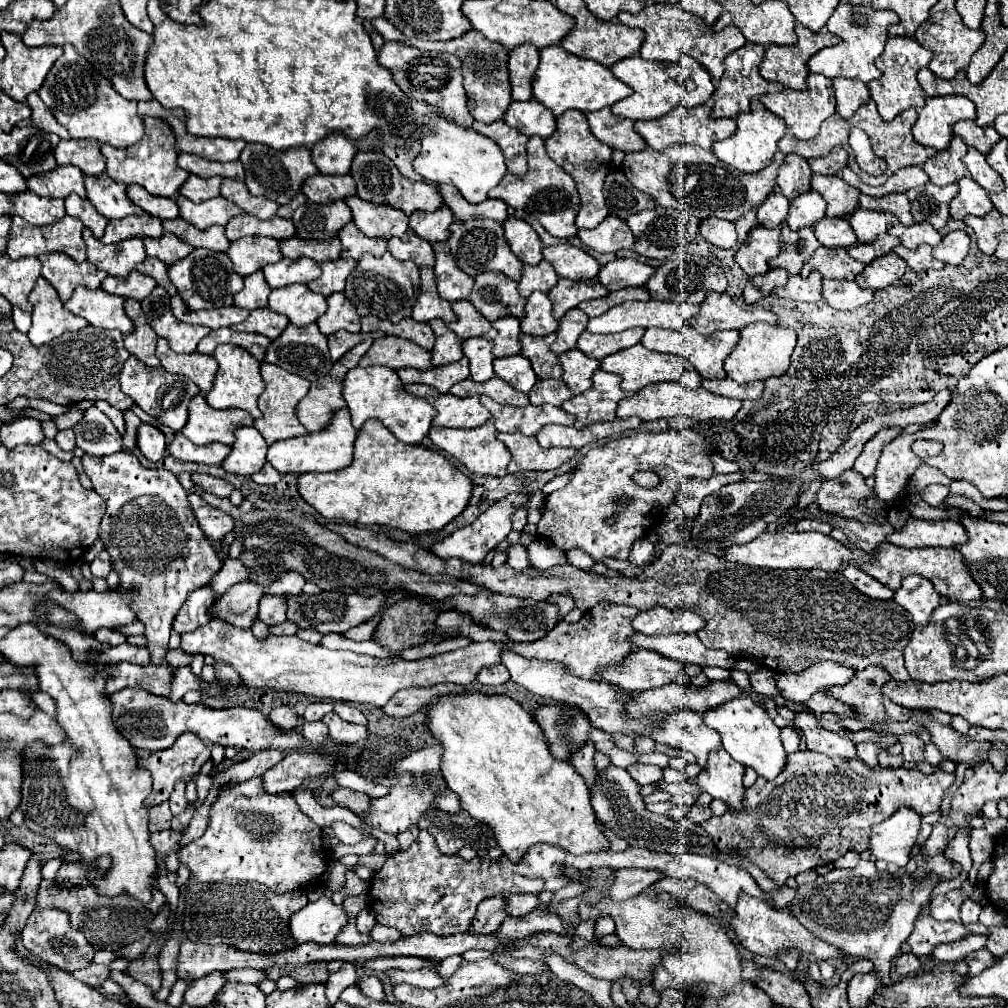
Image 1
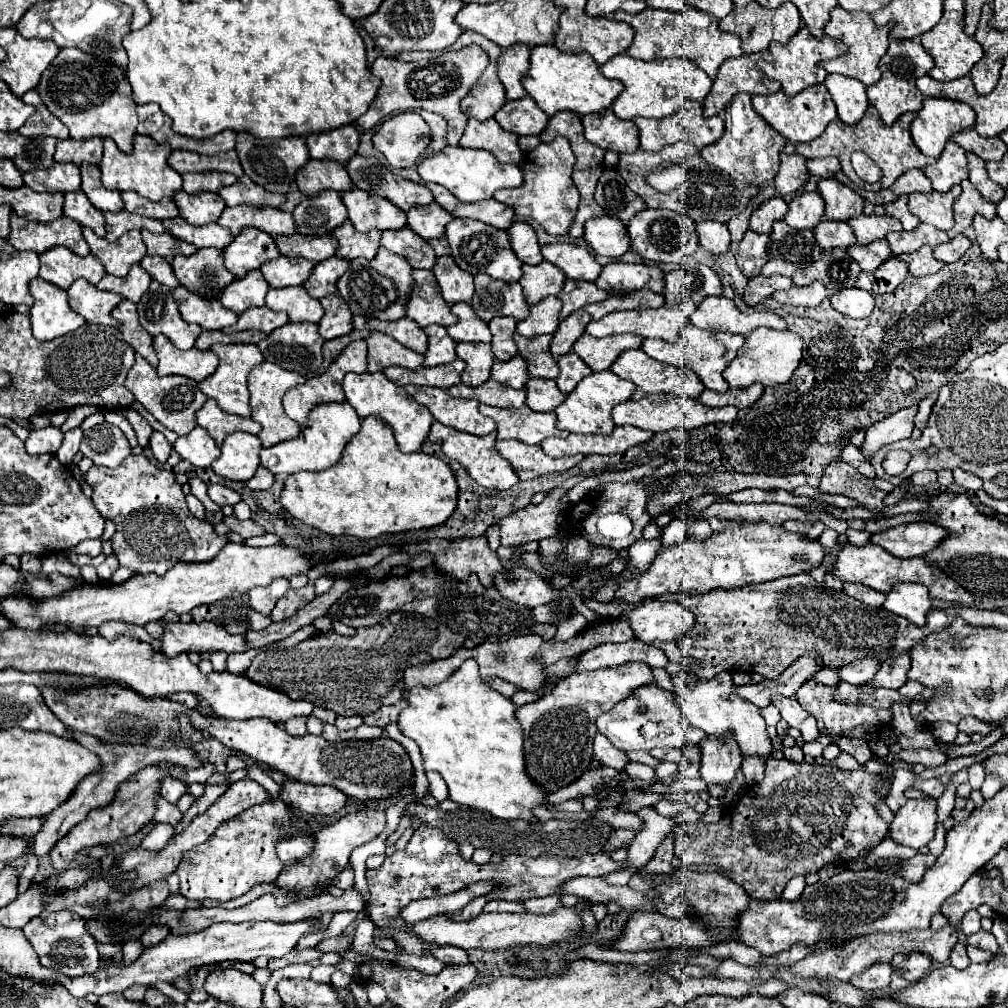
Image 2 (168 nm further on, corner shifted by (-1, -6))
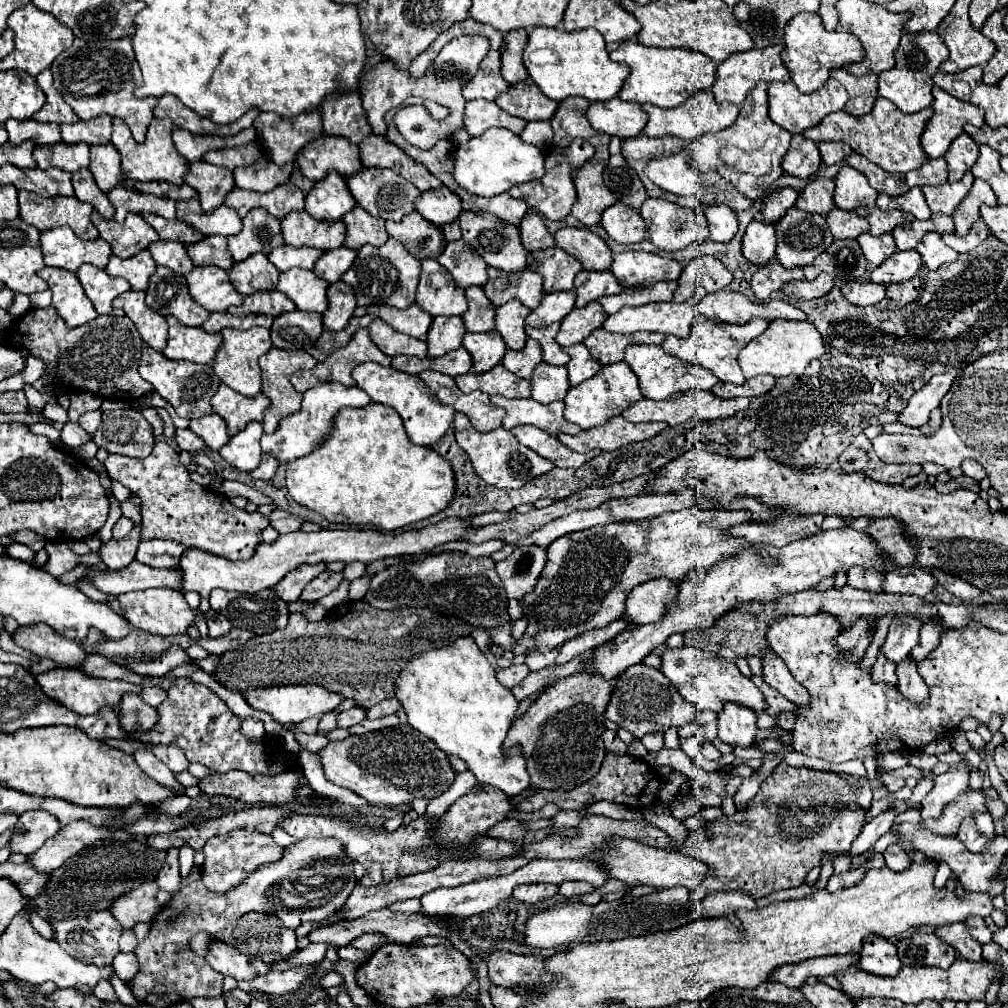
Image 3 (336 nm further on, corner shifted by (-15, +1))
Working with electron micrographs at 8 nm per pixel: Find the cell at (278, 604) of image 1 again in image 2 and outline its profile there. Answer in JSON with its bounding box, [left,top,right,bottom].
[272,590,308,622]

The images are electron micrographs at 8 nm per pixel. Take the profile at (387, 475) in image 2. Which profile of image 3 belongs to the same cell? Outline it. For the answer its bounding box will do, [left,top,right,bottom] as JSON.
[286,403,456,531]

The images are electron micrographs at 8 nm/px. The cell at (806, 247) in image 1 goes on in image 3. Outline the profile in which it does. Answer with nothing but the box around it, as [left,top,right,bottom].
[776,207,832,269]

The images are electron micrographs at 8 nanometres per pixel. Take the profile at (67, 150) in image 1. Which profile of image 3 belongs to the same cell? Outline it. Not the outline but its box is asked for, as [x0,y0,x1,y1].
[62,115,112,145]

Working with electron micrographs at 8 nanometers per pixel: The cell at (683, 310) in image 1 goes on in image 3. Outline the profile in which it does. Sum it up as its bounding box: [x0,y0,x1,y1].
[604,303,698,337]

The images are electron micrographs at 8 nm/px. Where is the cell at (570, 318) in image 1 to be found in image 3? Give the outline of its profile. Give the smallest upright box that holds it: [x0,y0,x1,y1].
[556,301,606,347]

